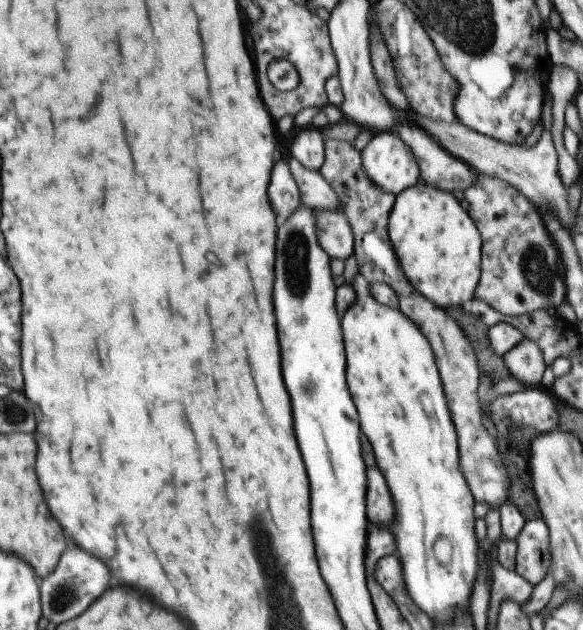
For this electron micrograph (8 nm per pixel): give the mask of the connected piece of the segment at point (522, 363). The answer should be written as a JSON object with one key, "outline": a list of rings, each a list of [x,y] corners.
{"outline":[[[523,338],[501,358],[508,374],[525,387],[538,387],[541,384],[548,361],[533,340]]]}

